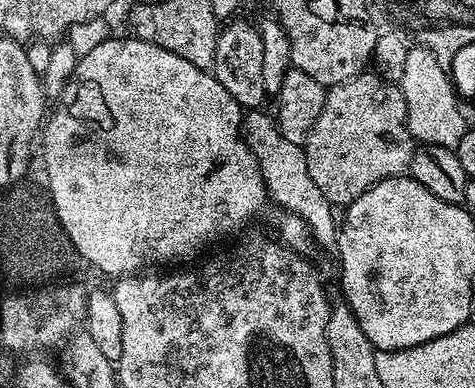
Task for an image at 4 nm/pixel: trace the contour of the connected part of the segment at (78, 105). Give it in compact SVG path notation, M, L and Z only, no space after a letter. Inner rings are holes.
M112 35L107 40L98 40L85 52L88 53L85 57L83 54L77 60L74 75L59 98L60 106L53 113L51 110L47 114L42 125L48 133L48 170L43 176L48 181L46 189L52 206L56 209L60 226L66 231L70 243L74 243L81 262L109 273L112 279L139 274L147 270L144 269L147 265L187 266L184 264L194 260L203 251L204 245L238 232L243 225L250 224L263 211L264 204L268 205L270 201L259 165L240 134L242 106L232 98L230 91L226 91L226 87L222 87L222 83L218 83L218 79L209 70L194 67L194 63L186 63L182 55L174 55L174 51L146 43L135 35L127 36Z

